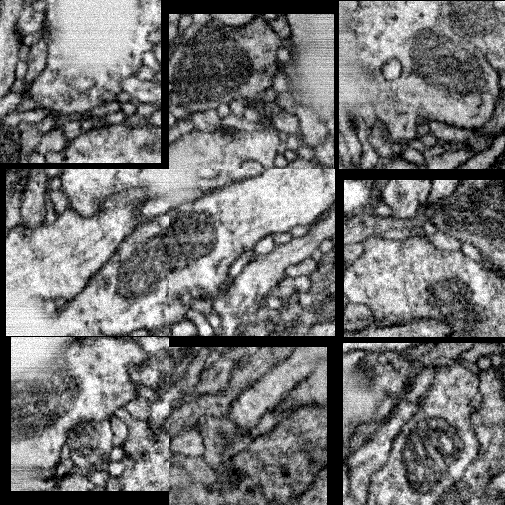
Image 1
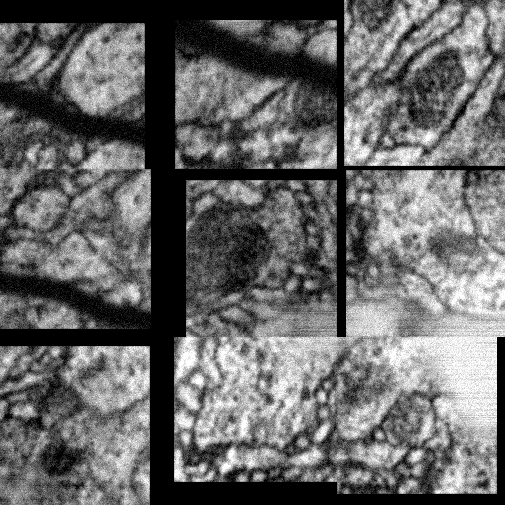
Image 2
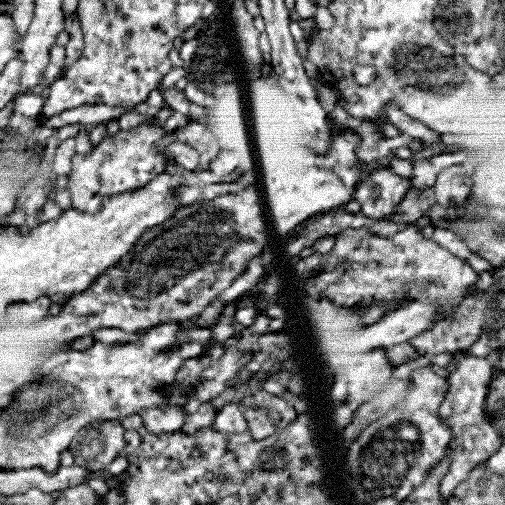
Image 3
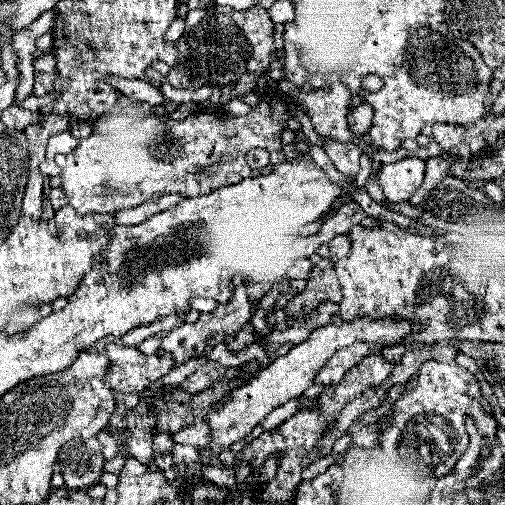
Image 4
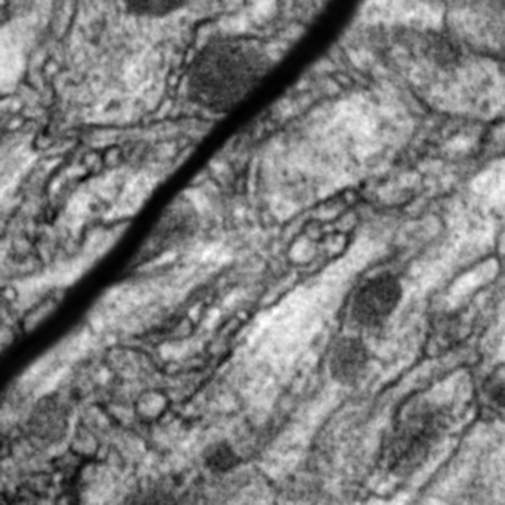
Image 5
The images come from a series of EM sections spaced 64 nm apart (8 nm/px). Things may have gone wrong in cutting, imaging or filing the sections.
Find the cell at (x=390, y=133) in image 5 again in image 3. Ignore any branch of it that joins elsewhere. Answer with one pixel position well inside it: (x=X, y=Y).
(x=177, y=267)

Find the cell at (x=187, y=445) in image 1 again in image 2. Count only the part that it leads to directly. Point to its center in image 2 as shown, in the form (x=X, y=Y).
(x=29, y=411)

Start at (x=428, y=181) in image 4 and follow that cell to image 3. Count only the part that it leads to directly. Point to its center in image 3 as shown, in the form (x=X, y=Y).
(x=424, y=176)

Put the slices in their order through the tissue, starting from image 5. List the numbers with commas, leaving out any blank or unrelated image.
5, 2, 3, 1, 4

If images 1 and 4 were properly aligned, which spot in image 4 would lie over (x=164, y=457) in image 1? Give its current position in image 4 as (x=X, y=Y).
(x=154, y=472)

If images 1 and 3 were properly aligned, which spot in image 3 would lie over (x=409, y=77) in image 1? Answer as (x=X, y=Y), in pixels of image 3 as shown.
(x=384, y=84)

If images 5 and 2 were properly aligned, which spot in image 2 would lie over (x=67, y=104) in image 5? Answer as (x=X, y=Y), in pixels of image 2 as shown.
(x=214, y=418)

